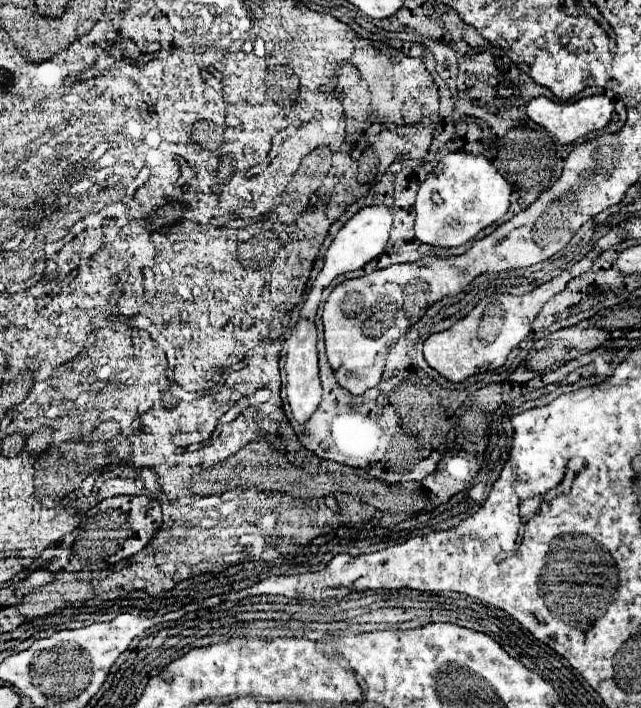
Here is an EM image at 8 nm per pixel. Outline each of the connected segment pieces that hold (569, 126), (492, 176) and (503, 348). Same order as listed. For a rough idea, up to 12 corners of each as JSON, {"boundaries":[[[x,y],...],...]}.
{"boundaries":[[[606,95],[556,103],[536,97],[526,113],[562,145],[606,127]],[[448,153],[420,183],[416,239],[458,247],[500,221],[512,185]],[[580,271],[492,293],[424,341],[448,381],[500,367]]]}

